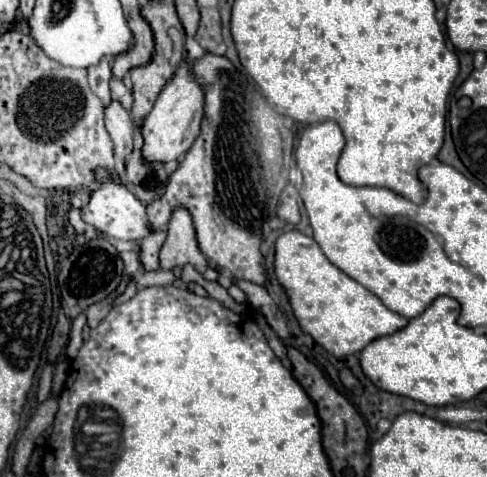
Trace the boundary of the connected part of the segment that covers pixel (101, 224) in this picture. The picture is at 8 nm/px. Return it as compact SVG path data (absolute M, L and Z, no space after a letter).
M98 170L96 176L98 176L98 182L100 182L100 188L96 192L92 192L92 198L90 198L88 206L84 206L80 210L82 212L82 220L86 224L94 226L104 236L114 238L114 240L136 242L136 240L142 240L144 236L148 236L152 232L152 228L150 228L144 204L128 188L124 188L124 184L112 182L108 178L106 170Z

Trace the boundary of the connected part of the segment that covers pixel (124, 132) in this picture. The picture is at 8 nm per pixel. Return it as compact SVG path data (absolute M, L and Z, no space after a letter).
M112 102L106 108L106 130L114 142L114 156L118 164L124 164L126 156L132 152L132 134L134 134L134 120L122 108L120 102Z

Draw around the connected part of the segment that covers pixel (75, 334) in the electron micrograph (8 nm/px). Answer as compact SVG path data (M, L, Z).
M80 314L74 322L72 322L72 332L70 332L70 342L68 342L68 356L70 358L76 358L76 354L78 354L78 350L82 348L82 328L84 328L84 324L86 324L86 318L84 318L84 314Z

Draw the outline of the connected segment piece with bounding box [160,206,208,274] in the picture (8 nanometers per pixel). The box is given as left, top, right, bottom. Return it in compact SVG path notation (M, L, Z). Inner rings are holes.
M180 206L172 212L168 222L168 236L160 250L160 266L164 270L172 270L174 266L184 264L192 264L200 274L208 268L206 256L198 248L192 216L184 206Z

